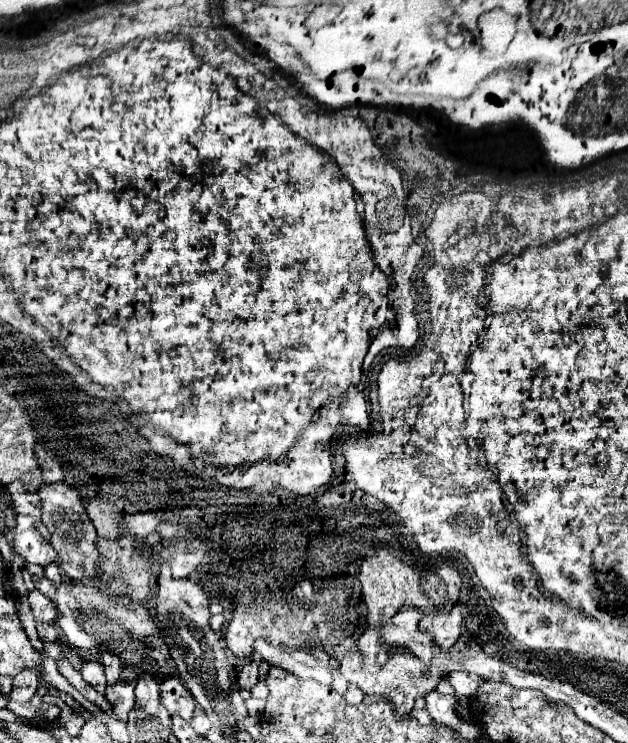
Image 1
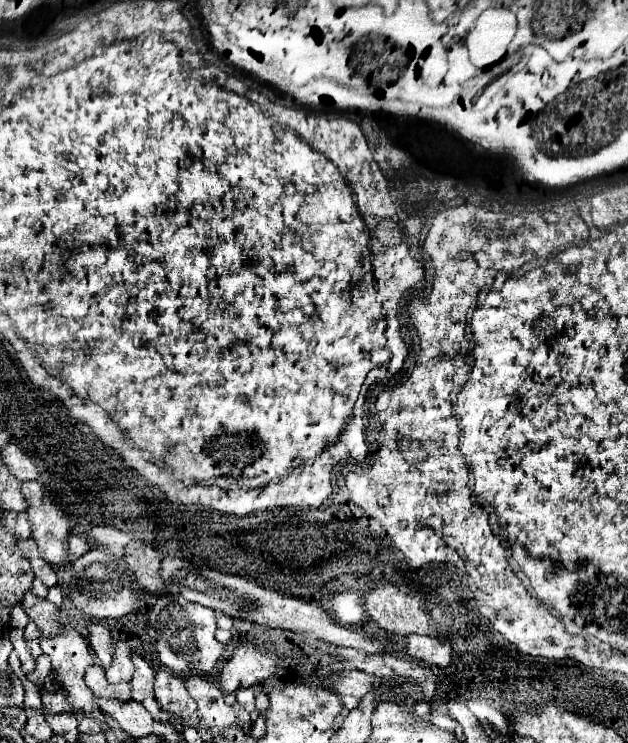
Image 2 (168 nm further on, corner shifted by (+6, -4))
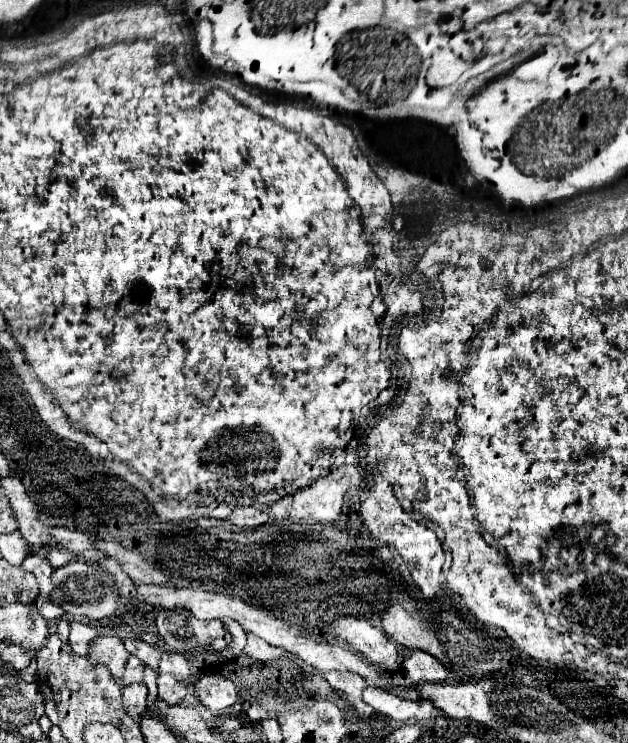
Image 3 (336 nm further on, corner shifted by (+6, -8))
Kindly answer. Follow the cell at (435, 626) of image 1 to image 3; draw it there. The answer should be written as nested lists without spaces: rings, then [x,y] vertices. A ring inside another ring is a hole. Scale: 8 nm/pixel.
[[[414,650],[412,656],[404,660],[404,674],[412,684],[446,680],[446,668],[434,656],[422,650]]]

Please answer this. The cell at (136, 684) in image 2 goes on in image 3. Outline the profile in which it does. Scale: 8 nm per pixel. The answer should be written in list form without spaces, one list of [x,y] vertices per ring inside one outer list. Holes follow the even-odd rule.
[[[130,656],[128,658],[128,664],[126,664],[126,672],[124,672],[120,684],[122,686],[130,686],[134,682],[142,682],[142,670],[144,670],[142,662],[138,662],[134,656]]]

